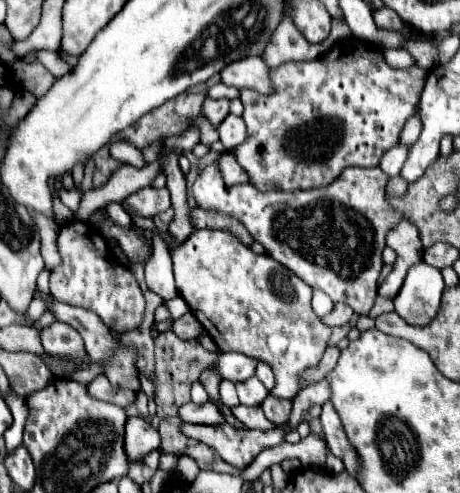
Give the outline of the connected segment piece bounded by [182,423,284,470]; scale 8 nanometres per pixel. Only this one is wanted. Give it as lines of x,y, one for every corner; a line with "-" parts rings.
182,424
182,432
206,446
214,448
224,462
234,468
244,470
254,462
254,458
264,450
284,442
284,430
250,430
250,428
236,428
230,424
206,426
198,424

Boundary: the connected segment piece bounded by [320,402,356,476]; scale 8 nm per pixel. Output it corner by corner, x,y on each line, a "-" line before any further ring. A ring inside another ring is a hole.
326,402
322,406
322,416
320,416
320,422
322,422
322,434
326,438
326,444
330,448
330,452
334,456
338,456
346,470
354,476
356,474
356,452
354,448
350,446
346,434
344,434
344,428
342,428
342,422
336,414
336,410
332,408
330,402

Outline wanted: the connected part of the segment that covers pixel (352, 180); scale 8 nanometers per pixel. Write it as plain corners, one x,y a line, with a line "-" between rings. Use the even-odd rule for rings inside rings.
214,164
206,166
196,182
194,182
194,198
200,208
216,210
240,218
244,226
250,230
256,242
264,244
266,252
278,260
282,266
292,270
298,278
302,278
312,288
324,290
334,302
346,302
352,306
356,314
368,314
374,306
376,298
376,282
382,270
382,250
386,246
386,232
396,226
396,222
404,220
388,202
384,200
388,176
380,168
348,168
342,170
340,178
330,186
304,190
304,192
260,192
250,184
226,186
222,174
-
302,196
302,208
294,206
294,200

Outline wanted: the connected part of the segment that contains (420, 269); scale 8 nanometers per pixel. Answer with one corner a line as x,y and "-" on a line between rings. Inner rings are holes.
418,262
410,268
404,286
394,298
394,312
412,326
428,326
436,316
444,280
438,268

